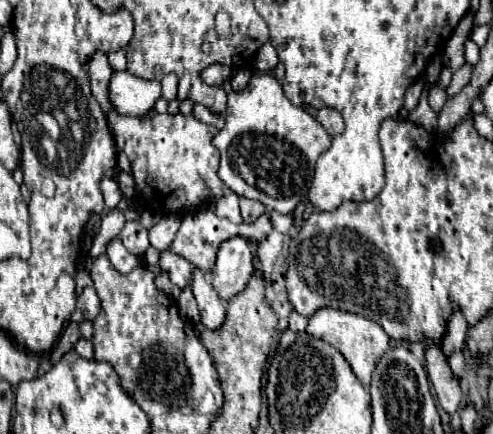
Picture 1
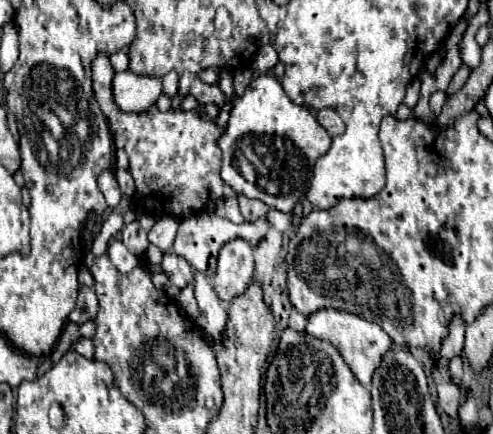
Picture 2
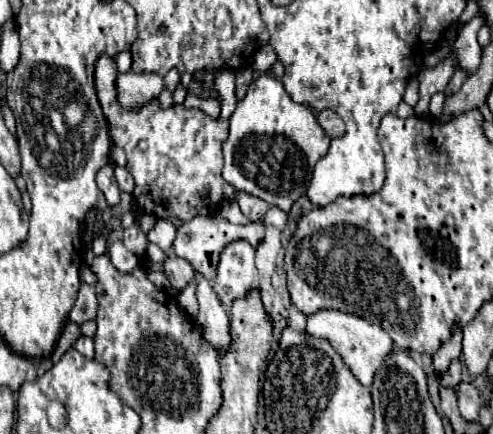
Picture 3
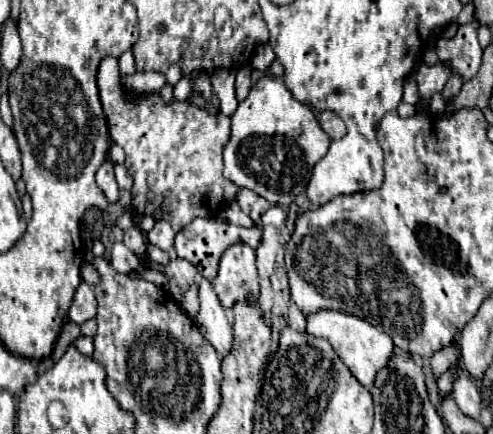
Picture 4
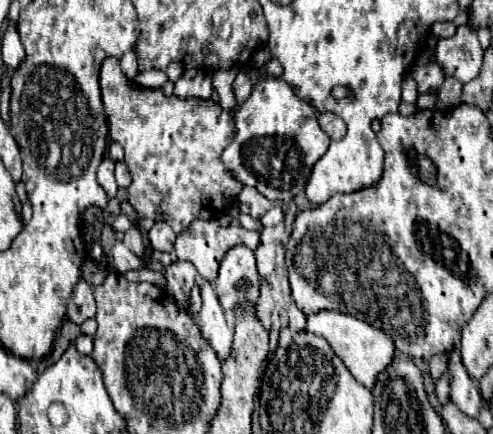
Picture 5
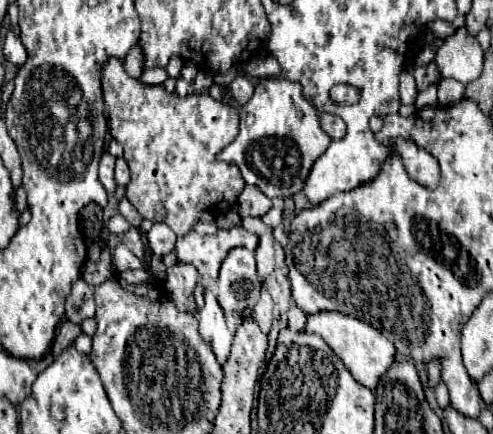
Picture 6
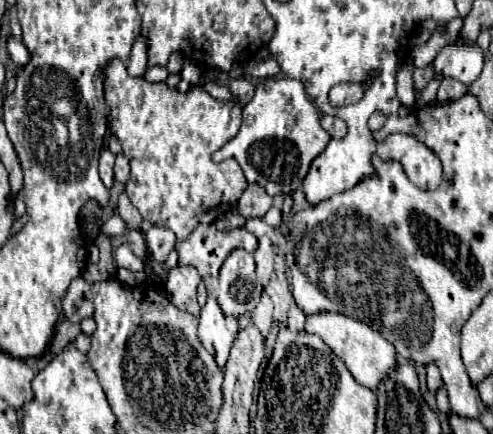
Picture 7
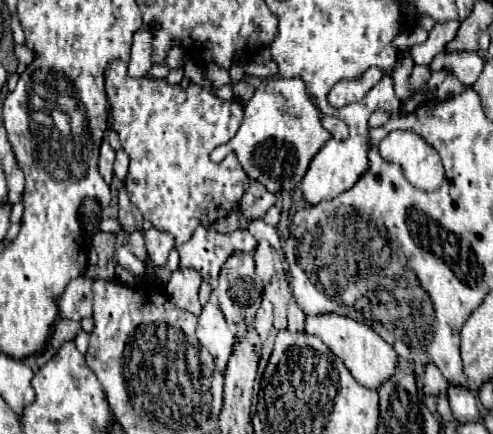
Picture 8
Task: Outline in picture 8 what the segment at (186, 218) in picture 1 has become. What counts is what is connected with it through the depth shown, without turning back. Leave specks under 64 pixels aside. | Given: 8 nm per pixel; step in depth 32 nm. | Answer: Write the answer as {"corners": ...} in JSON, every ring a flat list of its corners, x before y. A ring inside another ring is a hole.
{"corners":[[200,226,176,250,180,254,180,266,194,268,202,278,218,278,222,264,234,250,256,250,256,238,248,230,220,234,214,226]]}

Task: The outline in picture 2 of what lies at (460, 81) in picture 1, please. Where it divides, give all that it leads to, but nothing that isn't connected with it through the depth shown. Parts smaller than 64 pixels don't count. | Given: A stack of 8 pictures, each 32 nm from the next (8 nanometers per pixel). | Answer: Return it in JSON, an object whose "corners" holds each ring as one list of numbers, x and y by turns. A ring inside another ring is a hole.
{"corners":[[462,66,456,74,454,74,454,78,452,78,452,82,450,82,450,86,446,88,446,94,448,96,452,96,452,94,456,94,464,84,466,84,466,80,468,80,468,76,470,76,470,68,468,66]]}

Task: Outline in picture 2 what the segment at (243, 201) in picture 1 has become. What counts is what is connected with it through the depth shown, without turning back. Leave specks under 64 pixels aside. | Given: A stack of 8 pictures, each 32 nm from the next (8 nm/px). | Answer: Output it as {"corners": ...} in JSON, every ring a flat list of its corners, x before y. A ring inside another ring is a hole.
{"corners":[[238,196,238,200,240,200,240,212,246,222,254,222,268,212,268,206,260,204,260,200,252,200,246,196]]}

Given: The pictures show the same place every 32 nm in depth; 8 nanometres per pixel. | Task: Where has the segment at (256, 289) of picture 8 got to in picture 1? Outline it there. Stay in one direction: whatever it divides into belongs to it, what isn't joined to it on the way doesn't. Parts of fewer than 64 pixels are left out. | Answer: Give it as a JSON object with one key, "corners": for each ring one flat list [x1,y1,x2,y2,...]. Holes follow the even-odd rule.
{"corners":[[234,236,220,244,212,270,212,286,222,300,230,300,238,292,242,292,252,272,252,248,248,246,246,238]]}

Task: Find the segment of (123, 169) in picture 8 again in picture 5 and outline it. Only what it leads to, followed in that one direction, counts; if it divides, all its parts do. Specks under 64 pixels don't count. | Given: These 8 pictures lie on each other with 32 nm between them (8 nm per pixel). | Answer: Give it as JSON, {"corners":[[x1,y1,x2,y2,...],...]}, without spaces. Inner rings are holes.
{"corners":[[116,162,116,182,120,188,128,188,132,184,132,176,124,162]]}

